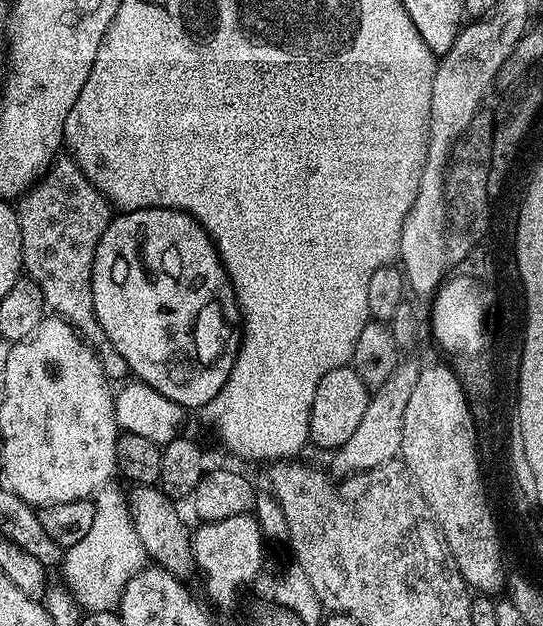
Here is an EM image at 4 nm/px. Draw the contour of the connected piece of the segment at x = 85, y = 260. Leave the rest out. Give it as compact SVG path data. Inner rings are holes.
M71 156L58 157L19 198L24 273L39 284L46 307L82 336L88 335L89 325L97 320L93 299L95 248L99 248L99 240L114 217L109 198L89 182Z

